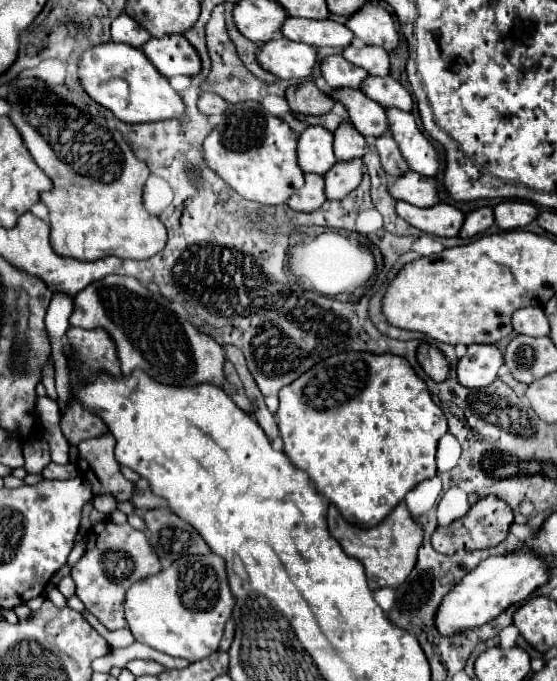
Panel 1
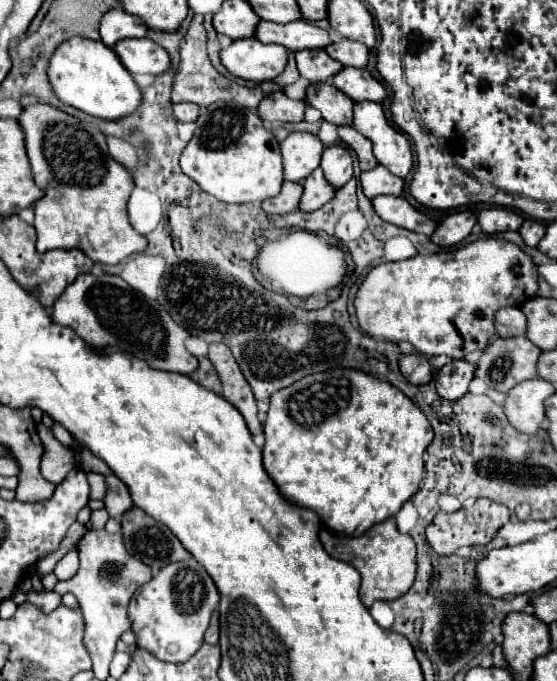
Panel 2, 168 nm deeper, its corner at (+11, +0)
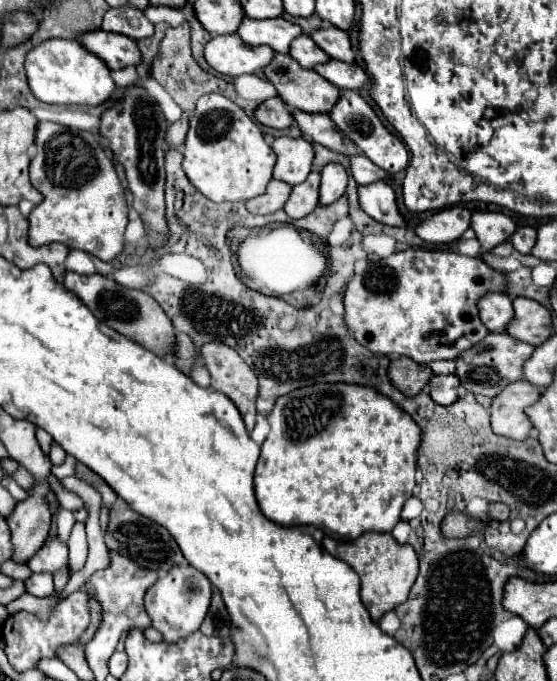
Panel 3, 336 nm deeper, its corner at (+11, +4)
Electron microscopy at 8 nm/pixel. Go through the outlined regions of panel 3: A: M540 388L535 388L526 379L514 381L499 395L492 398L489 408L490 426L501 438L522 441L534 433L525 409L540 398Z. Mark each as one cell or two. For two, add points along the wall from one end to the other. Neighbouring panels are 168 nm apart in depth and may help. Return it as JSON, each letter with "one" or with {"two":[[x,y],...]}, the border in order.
{"A":"one"}

